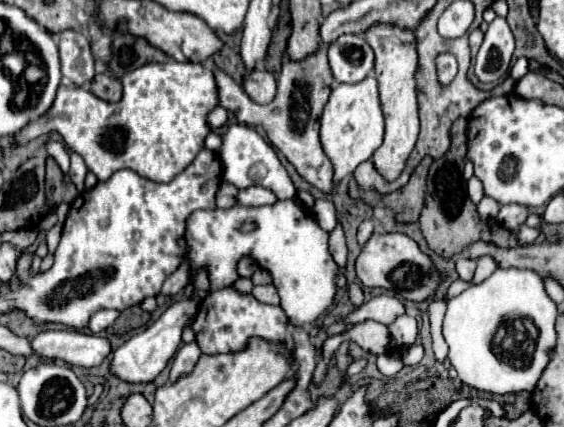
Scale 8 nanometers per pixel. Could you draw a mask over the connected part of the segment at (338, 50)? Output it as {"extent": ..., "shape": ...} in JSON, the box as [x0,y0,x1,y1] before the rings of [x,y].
{"extent":[329,35,375,83],"shape":[[[341,35],[329,45],[329,65],[337,83],[359,83],[375,67],[375,55],[363,35]]]}

